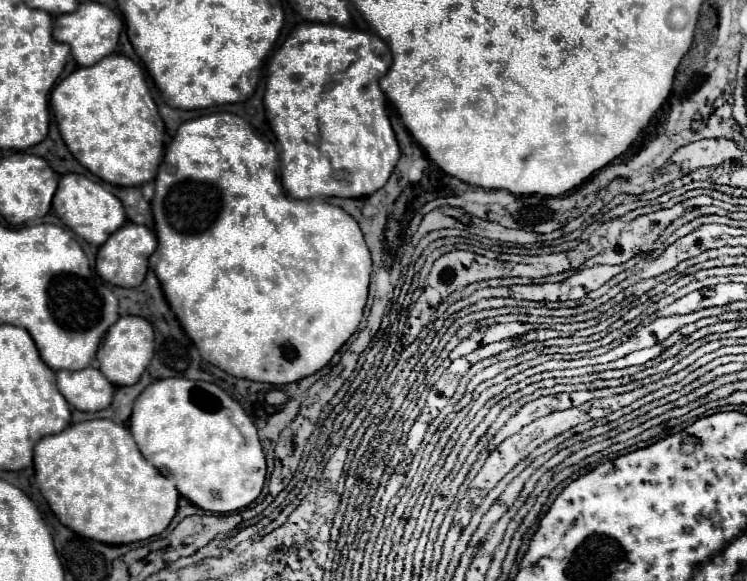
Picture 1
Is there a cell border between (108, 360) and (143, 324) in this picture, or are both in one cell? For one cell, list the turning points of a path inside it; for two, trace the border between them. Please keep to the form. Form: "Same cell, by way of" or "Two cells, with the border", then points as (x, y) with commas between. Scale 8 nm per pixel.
Same cell, by way of (128, 342)

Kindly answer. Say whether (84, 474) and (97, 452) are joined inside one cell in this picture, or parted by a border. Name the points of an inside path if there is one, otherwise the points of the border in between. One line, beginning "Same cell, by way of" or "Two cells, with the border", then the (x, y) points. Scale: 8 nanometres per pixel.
Same cell, by way of (86, 461)

